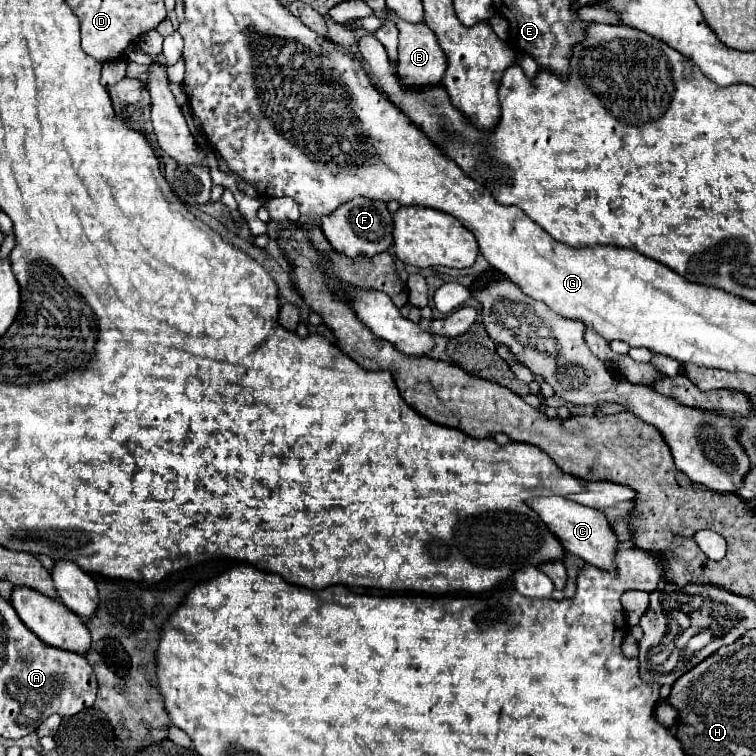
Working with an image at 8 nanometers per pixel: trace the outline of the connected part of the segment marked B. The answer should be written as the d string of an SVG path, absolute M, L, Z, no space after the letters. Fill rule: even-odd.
M389 11L389 17L395 21L399 29L399 65L397 65L397 75L401 77L401 83L407 89L423 89L441 83L441 77L445 73L445 53L441 53L441 47L437 45L437 37L433 37L433 31L427 29L425 23L413 25L397 17L395 13Z

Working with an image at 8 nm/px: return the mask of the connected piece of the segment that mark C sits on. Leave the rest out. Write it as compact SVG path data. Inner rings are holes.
M529 497L527 505L539 515L539 519L547 525L547 529L559 539L559 543L563 545L565 551L579 555L583 561L587 561L595 567L615 573L613 553L617 551L617 537L611 531L609 523L601 511L583 507L565 497Z

